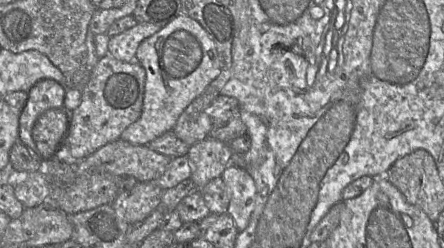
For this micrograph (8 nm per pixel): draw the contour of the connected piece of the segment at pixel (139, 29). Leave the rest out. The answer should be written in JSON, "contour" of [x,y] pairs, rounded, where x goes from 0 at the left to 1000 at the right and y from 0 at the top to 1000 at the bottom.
{"contour":[[[313,89],[302,109],[248,149],[245,218],[277,250],[309,250],[313,181],[363,113],[365,105],[336,89]]]}

